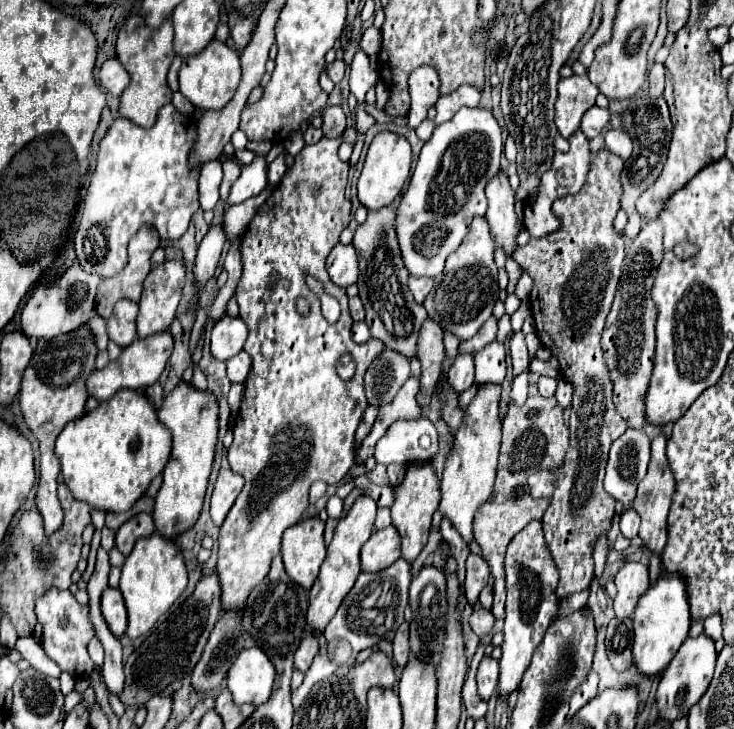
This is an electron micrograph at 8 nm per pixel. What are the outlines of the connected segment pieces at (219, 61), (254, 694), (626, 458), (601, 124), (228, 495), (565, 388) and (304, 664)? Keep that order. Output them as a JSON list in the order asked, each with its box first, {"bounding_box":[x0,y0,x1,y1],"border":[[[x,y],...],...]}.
[{"bounding_box":[179,39,241,111],"border":[[[215,39],[203,49],[203,53],[189,57],[181,65],[181,71],[179,71],[181,93],[201,111],[223,109],[231,101],[231,97],[239,85],[239,79],[241,79],[241,55],[239,55],[239,51],[235,51],[235,49],[231,49],[225,43],[215,41]]]},{"bounding_box":[227,647,275,705],"border":[[[259,647],[243,649],[227,675],[227,687],[235,705],[261,705],[271,697],[275,667]]]},{"bounding_box":[605,429,649,505],"border":[[[627,429],[609,451],[605,491],[623,505],[633,503],[639,481],[649,463],[649,437],[641,429]]]},{"bounding_box":[581,105,609,139],"border":[[[593,105],[591,109],[587,109],[587,113],[581,119],[581,131],[589,139],[593,139],[595,135],[599,135],[607,125],[609,125],[609,111],[601,109],[597,105]]]},{"bounding_box":[211,469,243,525],"border":[[[221,469],[215,481],[211,495],[211,519],[215,525],[221,525],[233,507],[237,495],[243,489],[243,477],[231,469]]]},{"bounding_box":[555,377,573,409],"border":[[[557,377],[555,399],[563,409],[567,409],[571,405],[571,393],[573,393],[573,385],[569,381],[563,381],[563,377]]]},{"bounding_box":[295,631,319,673],"border":[[[311,631],[305,633],[305,639],[301,641],[301,645],[299,645],[297,653],[295,653],[295,669],[299,669],[301,673],[305,673],[309,669],[313,657],[317,655],[317,651],[319,651],[317,635],[311,635]]]}]

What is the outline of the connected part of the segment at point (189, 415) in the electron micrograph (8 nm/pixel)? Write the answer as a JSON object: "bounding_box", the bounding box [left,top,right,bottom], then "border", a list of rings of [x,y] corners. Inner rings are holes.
{"bounding_box":[155,383,217,539],"border":[[[179,383],[163,401],[159,409],[159,421],[173,433],[173,451],[169,463],[163,469],[163,485],[155,497],[155,529],[159,535],[167,539],[175,539],[177,535],[189,531],[203,509],[205,489],[215,457],[217,443],[217,399],[211,393],[199,391],[189,383]]]}

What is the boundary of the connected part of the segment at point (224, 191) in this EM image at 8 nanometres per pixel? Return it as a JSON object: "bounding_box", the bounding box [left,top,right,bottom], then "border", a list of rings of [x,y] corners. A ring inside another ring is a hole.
{"bounding_box":[220,161,240,205],"border":[[[231,161],[223,162],[222,167],[224,170],[224,175],[220,186],[220,200],[223,205],[225,205],[229,191],[231,189],[231,185],[233,185],[233,183],[240,175],[240,168],[238,165],[232,163]]]}

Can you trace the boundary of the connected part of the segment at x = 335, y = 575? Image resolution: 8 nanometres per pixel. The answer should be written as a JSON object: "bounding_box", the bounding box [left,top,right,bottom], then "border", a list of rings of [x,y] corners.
{"bounding_box":[307,495,377,633],"border":[[[363,495],[355,501],[351,511],[347,513],[345,519],[339,521],[333,541],[327,547],[327,557],[321,565],[319,577],[315,579],[311,591],[309,591],[309,611],[307,611],[307,627],[315,633],[323,633],[331,617],[337,613],[343,597],[351,591],[351,587],[357,581],[357,575],[361,573],[361,561],[359,561],[359,549],[361,545],[371,537],[373,533],[373,523],[377,515],[377,501]]]}

